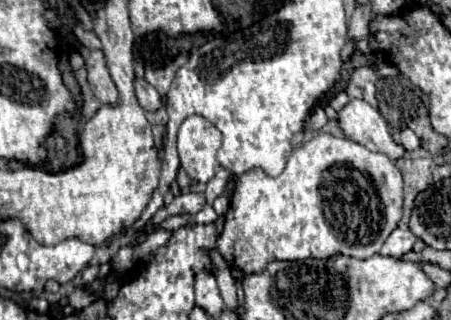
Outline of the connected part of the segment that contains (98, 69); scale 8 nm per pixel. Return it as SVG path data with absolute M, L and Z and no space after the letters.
M102 51L88 53L86 69L88 69L90 89L94 91L94 95L98 97L98 101L106 103L106 105L116 105L118 103L118 89L116 89L112 77L108 73L104 53Z

